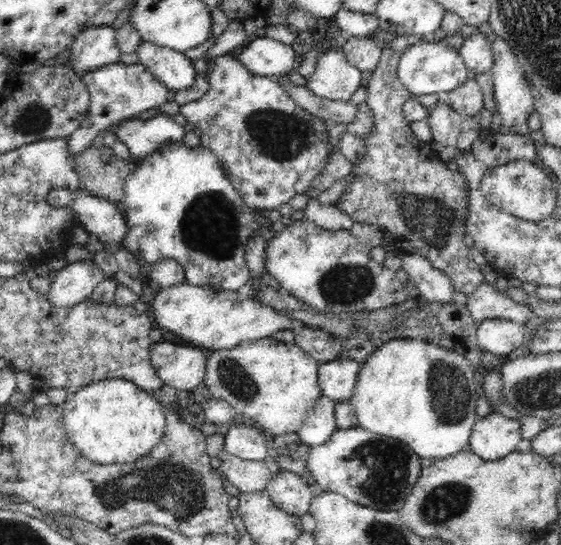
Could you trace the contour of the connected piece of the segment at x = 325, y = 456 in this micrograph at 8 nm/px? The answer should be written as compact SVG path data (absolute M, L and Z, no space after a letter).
M356 428L336 429L321 445L309 450L307 467L316 483L352 502L373 509L400 510L412 492L421 470L420 457L398 438Z

